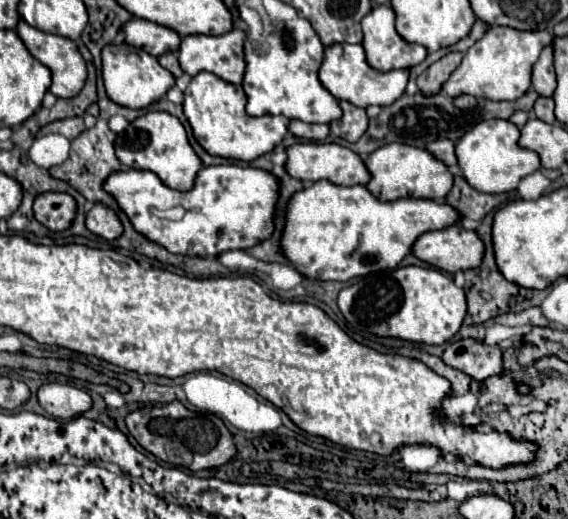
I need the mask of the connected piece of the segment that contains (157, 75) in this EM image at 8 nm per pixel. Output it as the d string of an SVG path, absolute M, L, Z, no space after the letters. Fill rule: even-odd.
M126 43L106 45L102 49L102 79L110 99L130 109L144 109L156 103L174 85L174 75L166 71L154 55L142 49L132 49Z

